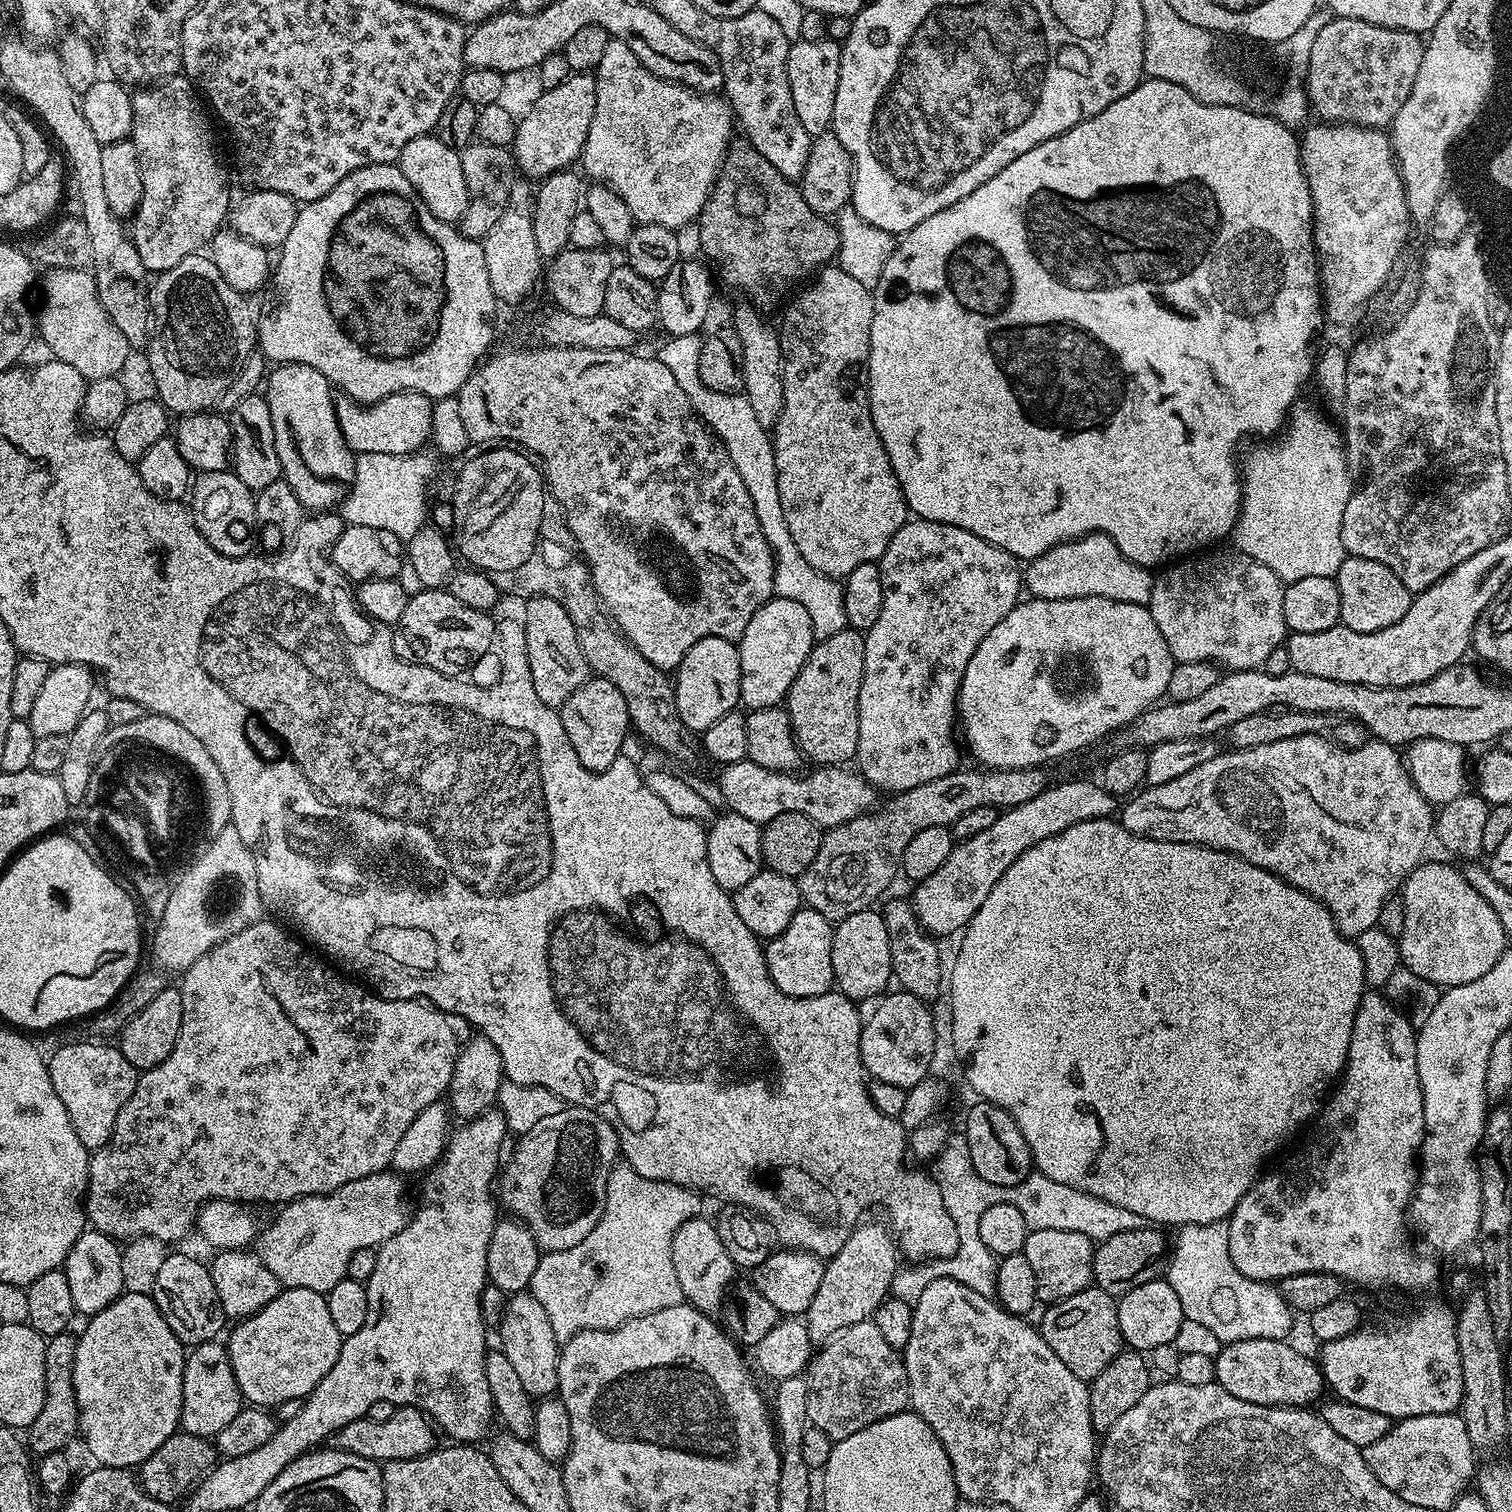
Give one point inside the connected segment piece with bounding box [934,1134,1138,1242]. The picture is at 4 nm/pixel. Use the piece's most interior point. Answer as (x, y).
(1047, 1205)

